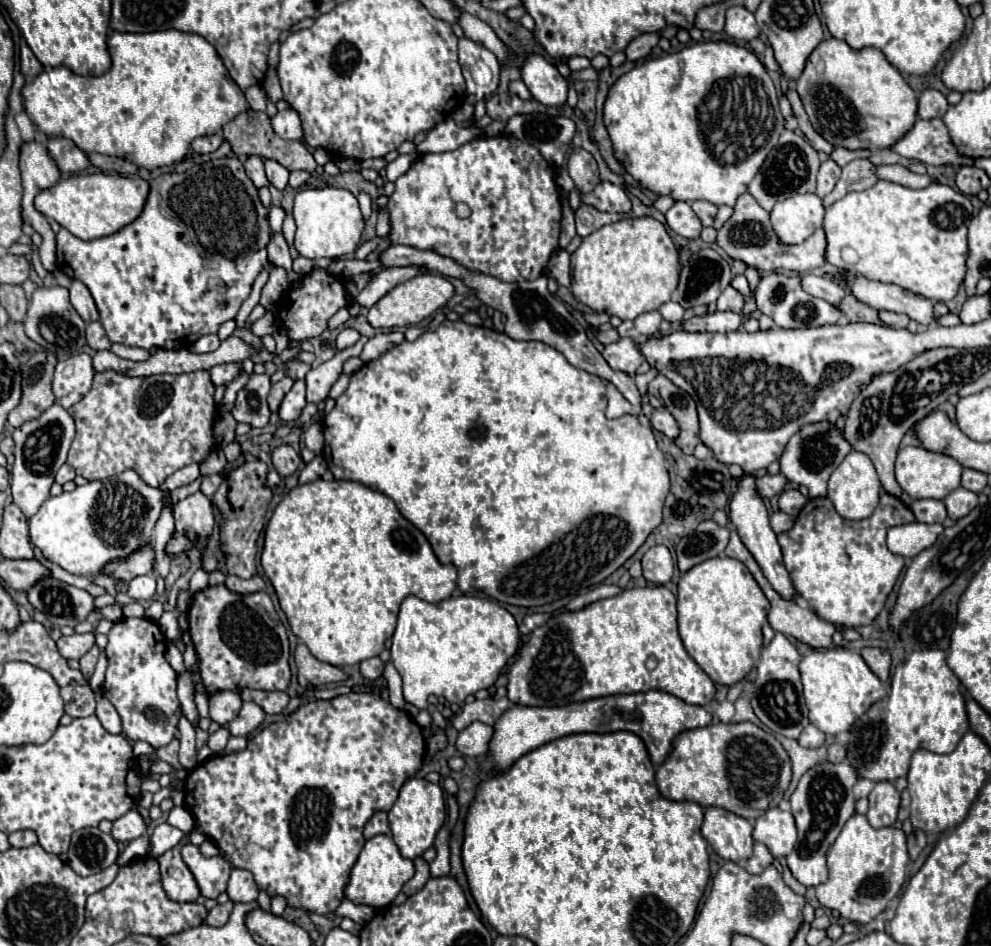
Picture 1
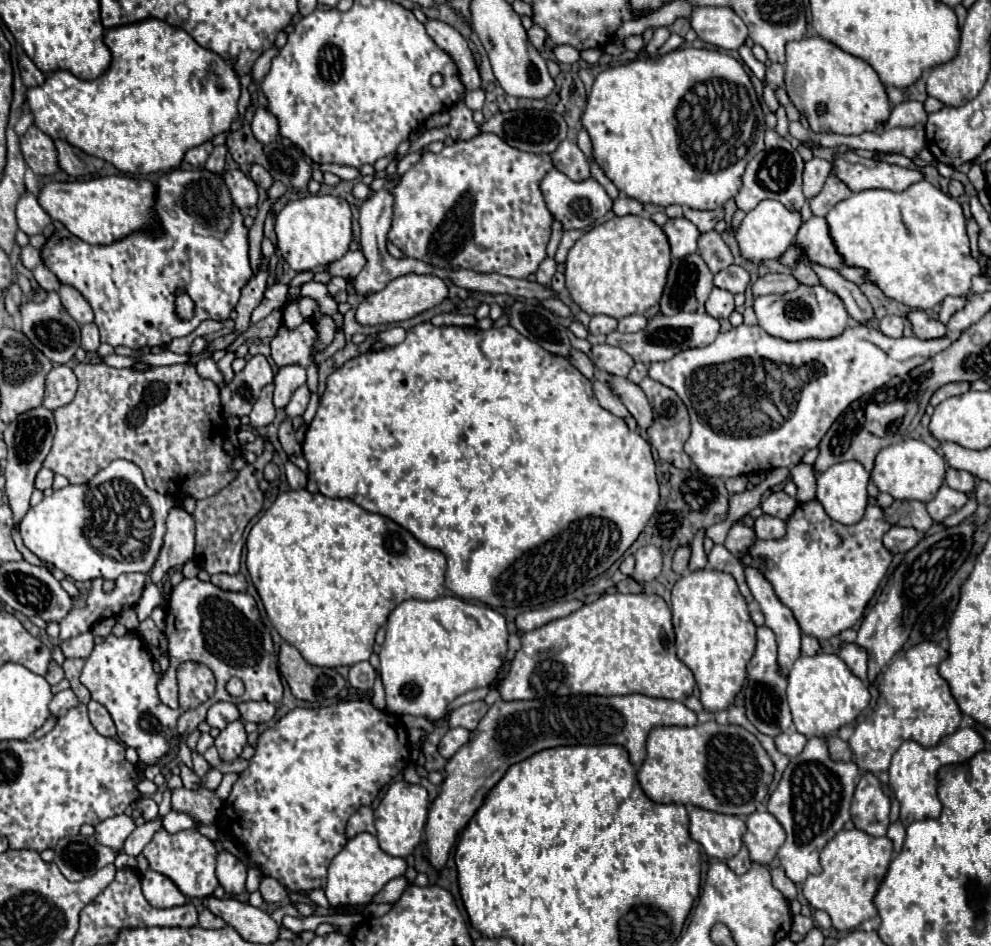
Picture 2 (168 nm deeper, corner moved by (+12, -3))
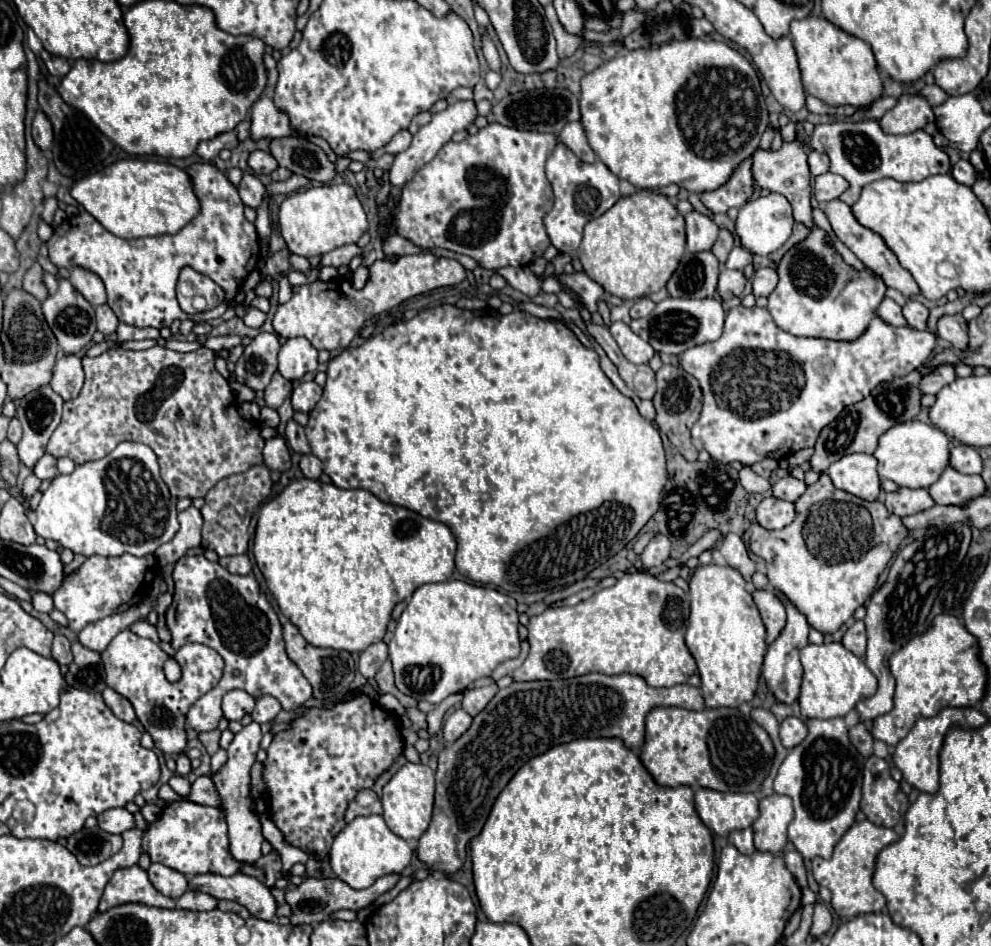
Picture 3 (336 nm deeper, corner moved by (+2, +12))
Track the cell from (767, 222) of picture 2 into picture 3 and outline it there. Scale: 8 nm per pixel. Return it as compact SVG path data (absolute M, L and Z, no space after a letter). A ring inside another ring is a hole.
M770 193L770 195L758 197L758 199L752 199L740 207L734 233L738 235L742 247L746 247L750 253L770 255L776 249L780 249L786 243L786 239L792 235L792 225L794 225L792 207L788 205L786 197L780 197L780 193Z

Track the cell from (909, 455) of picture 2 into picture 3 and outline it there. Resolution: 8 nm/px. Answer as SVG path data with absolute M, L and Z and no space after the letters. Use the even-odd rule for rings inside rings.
M906 421L890 427L884 435L880 435L878 447L874 451L878 461L878 475L880 479L890 479L898 487L912 487L912 489L928 489L936 477L948 465L948 437L944 431L936 429L934 425L922 421Z

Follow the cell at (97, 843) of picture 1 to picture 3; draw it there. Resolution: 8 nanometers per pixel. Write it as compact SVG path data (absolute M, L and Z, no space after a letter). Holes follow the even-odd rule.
M100 827L82 829L80 833L68 837L66 847L78 857L82 865L98 865L120 851L122 837L104 833Z

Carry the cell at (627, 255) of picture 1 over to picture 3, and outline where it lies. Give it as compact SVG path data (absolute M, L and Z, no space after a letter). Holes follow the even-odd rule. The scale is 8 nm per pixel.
M648 189L636 191L634 195L622 197L610 207L602 217L592 219L584 227L584 239L578 249L578 257L582 261L584 273L592 277L596 283L604 287L606 293L618 295L620 299L640 299L650 293L660 291L668 277L676 271L686 249L686 233L684 233L684 215L668 201L666 195L654 193Z

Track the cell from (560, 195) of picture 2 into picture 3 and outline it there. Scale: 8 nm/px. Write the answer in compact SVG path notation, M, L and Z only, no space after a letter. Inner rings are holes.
M558 143L546 163L546 177L554 191L554 207L544 215L544 227L550 243L560 253L572 253L580 247L584 225L606 213L620 199L620 179L602 163L582 163L564 143Z

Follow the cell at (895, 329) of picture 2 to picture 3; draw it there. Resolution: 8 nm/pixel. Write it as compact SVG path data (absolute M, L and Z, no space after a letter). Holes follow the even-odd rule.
M908 299L908 303L904 305L904 317L906 317L906 321L908 321L908 325L912 329L920 329L920 331L928 329L926 327L928 315L930 315L930 311L922 303L918 303L914 299Z

